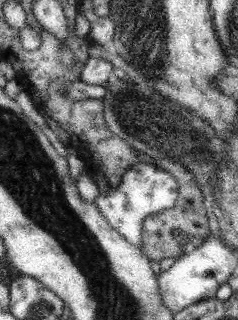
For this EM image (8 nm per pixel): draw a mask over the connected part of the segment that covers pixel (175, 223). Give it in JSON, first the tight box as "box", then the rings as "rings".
{"box":[141,162,209,261],"rings":[[[164,162],[164,164],[160,164],[157,167],[176,179],[178,196],[172,208],[161,210],[152,216],[143,218],[141,253],[146,255],[149,260],[154,261],[180,256],[182,252],[185,252],[184,246],[190,238],[196,237],[204,240],[209,234],[206,211],[204,205],[202,205],[203,194],[195,185],[193,176],[183,166],[174,164],[174,162]]]}

